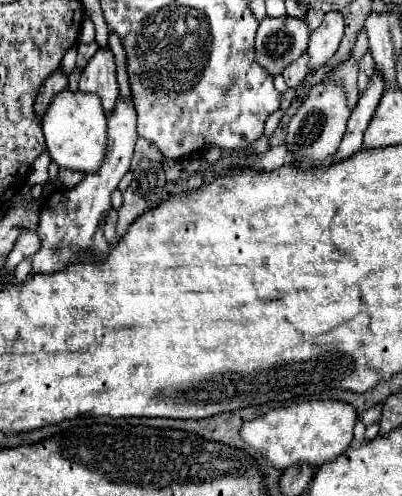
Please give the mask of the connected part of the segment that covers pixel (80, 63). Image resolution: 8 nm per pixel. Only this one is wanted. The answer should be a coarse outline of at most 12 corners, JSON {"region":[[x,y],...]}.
{"region":[[96,42],[78,44],[76,66],[84,68],[96,50]]}

